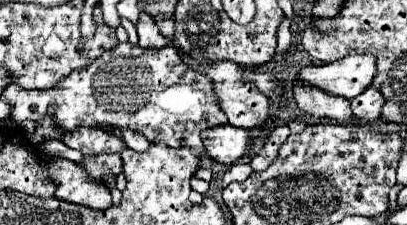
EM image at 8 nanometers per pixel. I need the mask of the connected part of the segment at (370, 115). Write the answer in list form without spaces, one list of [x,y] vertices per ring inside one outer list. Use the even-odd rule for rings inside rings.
[[[374,87],[364,89],[358,97],[350,99],[350,107],[356,119],[366,119],[366,121],[376,121],[380,117],[382,109],[382,93],[376,91]]]

